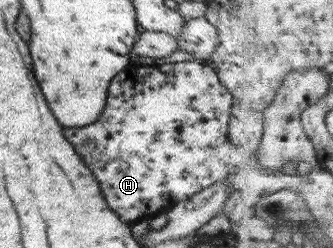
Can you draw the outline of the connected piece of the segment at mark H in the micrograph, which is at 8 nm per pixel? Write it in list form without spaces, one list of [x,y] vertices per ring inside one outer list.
[[[192,60],[184,62],[164,63],[162,67],[150,64],[142,66],[140,64],[126,65],[116,76],[110,79],[110,84],[107,88],[107,98],[105,106],[98,115],[98,118],[86,126],[76,128],[62,128],[62,136],[73,146],[75,153],[81,158],[81,161],[86,165],[86,168],[91,170],[94,180],[97,182],[101,195],[105,200],[106,206],[122,222],[132,224],[142,218],[156,215],[158,212],[167,210],[172,204],[187,199],[189,196],[200,192],[204,188],[208,188],[217,180],[230,180],[232,190],[234,191],[244,180],[257,180],[257,178],[242,178],[241,168],[248,170],[250,168],[257,170],[258,160],[256,154],[250,151],[242,151],[241,148],[236,148],[227,137],[228,121],[233,98],[231,94],[221,85],[217,74],[212,70],[212,67],[205,62]]]

